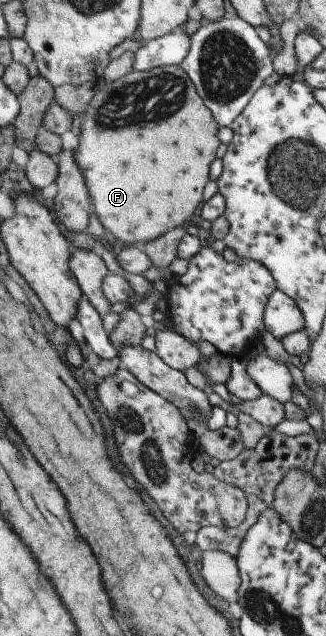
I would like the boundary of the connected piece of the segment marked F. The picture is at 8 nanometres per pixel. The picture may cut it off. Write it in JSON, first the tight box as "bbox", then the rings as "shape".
{"bbox":[76,65,222,246],"shape":[[[166,65],[149,71],[133,70],[130,74],[124,75],[110,84],[104,79],[100,80],[96,83],[96,88],[97,92],[90,101],[87,112],[83,117],[84,122],[81,123],[82,131],[79,136],[79,145],[76,149],[76,160],[85,172],[94,211],[104,228],[111,232],[114,239],[121,240],[128,246],[143,246],[151,240],[161,238],[168,231],[185,226],[191,221],[190,218],[195,216],[194,212],[198,210],[198,206],[203,204],[202,194],[204,194],[204,188],[208,186],[208,182],[211,180],[213,162],[217,159],[216,150],[222,144],[220,138],[218,138],[219,122],[210,108],[206,106],[200,93],[196,92],[197,86],[194,86],[194,81],[181,65]]]}

